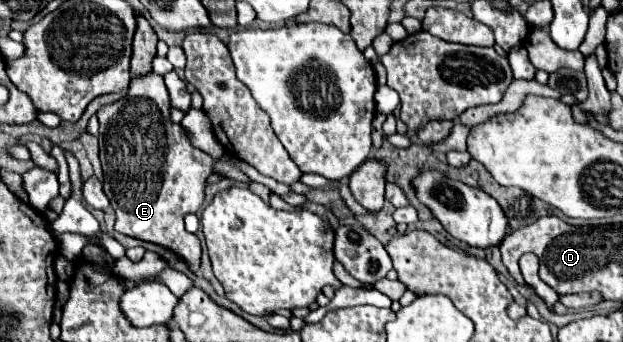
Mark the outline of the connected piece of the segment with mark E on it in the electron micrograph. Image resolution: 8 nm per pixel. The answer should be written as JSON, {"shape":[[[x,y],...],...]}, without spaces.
{"shape":[[[161,75],[133,77],[125,99],[103,107],[99,119],[99,157],[105,173],[103,191],[117,215],[115,231],[161,245],[197,273],[201,243],[183,227],[187,213],[197,213],[205,199],[205,179],[213,159],[195,149],[183,127],[169,119],[169,93]]]}

